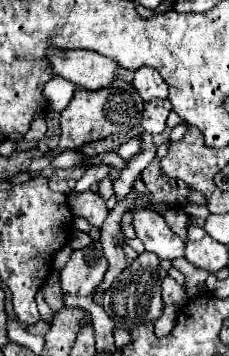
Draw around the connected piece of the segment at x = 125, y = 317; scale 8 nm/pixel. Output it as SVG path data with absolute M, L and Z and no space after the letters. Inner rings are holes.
M144 251L114 279L114 285L110 285L102 297L102 307L112 317L116 327L132 331L136 325L142 325L144 321L156 321L162 315L164 303L160 297L160 285L166 275L168 273L160 267L160 259L154 253Z

